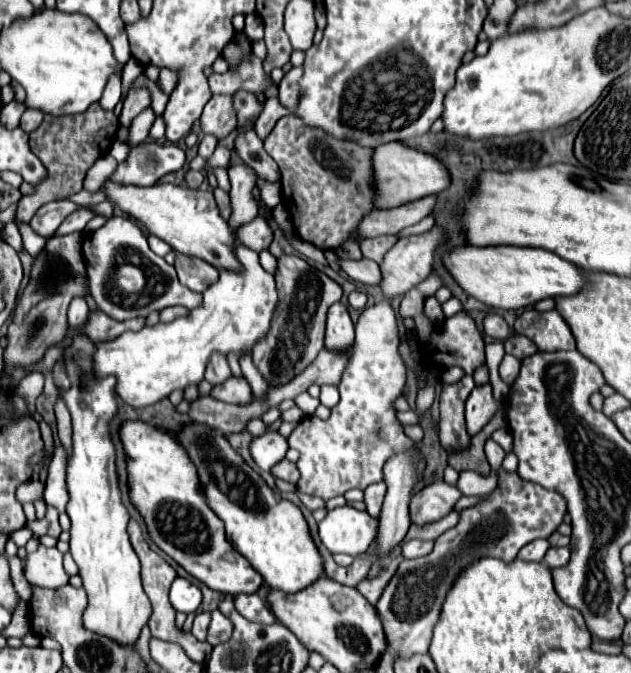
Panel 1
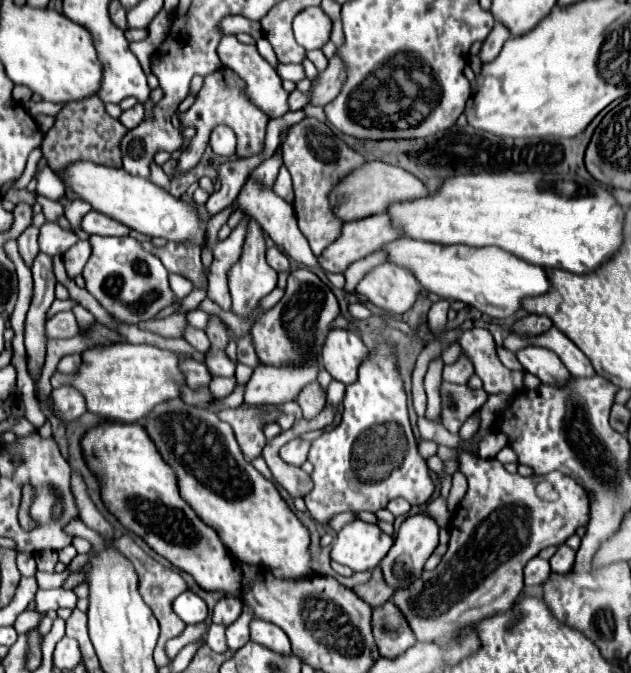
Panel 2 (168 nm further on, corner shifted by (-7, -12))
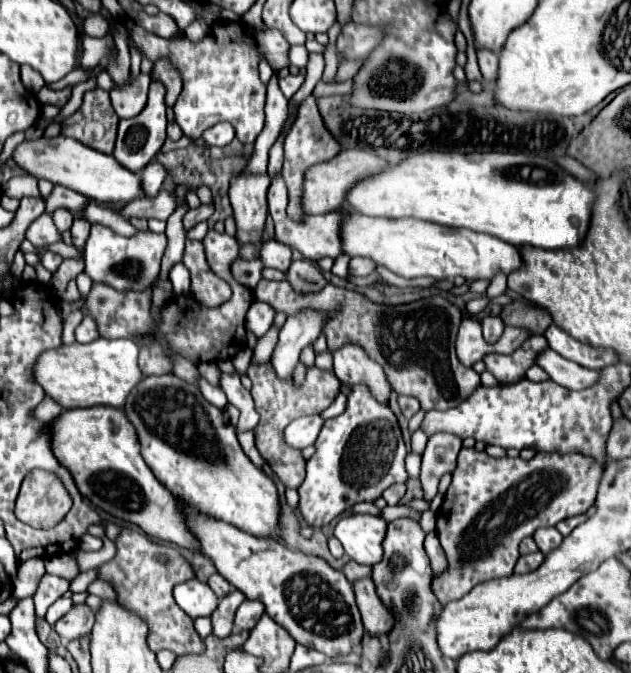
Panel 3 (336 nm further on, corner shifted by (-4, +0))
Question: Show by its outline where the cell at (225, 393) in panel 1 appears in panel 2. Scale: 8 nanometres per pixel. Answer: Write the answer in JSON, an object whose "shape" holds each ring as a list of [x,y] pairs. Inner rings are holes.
{"shape":[[[312,360],[304,368],[274,368],[260,364],[244,386],[244,404],[286,404],[318,376],[318,364]]]}

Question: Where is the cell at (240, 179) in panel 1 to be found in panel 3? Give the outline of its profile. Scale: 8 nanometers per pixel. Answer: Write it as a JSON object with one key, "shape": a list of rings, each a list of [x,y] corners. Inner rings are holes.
{"shape":[[[215,230],[207,232],[203,244],[205,244],[205,254],[207,254],[207,262],[211,270],[219,278],[223,278],[233,290],[233,296],[217,308],[205,308],[203,304],[197,304],[197,300],[193,300],[191,296],[187,298],[173,296],[161,306],[159,318],[155,320],[151,316],[151,310],[153,310],[151,288],[149,292],[117,292],[115,288],[109,288],[105,284],[93,284],[89,296],[85,298],[85,308],[93,316],[101,338],[107,338],[107,340],[129,338],[137,342],[139,364],[143,374],[169,374],[173,370],[173,360],[169,358],[167,350],[173,350],[175,354],[199,366],[203,362],[231,360],[237,352],[241,352],[247,346],[245,316],[255,296],[253,296],[253,290],[245,288],[243,284],[237,284],[237,280],[233,280],[233,274],[231,274],[231,264],[233,264],[233,258],[237,258],[239,244],[235,238],[227,234],[217,234]],[[141,340],[147,340],[147,344],[141,344]],[[159,340],[163,340],[165,344],[161,344]]]}

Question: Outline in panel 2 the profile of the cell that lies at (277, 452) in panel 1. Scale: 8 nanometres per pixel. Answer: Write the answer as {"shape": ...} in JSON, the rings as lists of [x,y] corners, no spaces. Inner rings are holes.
{"shape":[[[294,438],[294,440],[290,440],[288,444],[284,444],[284,446],[280,448],[280,458],[282,458],[286,464],[302,466],[302,464],[306,462],[308,446],[310,446],[310,442],[304,442],[304,440],[300,440],[300,438]]]}

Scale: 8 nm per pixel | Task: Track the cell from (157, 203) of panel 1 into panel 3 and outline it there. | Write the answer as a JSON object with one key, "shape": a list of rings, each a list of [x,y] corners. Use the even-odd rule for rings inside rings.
{"shape":[[[57,136],[57,138],[37,138],[37,140],[23,140],[13,156],[17,166],[21,166],[27,174],[35,178],[45,178],[53,184],[67,186],[95,202],[131,202],[135,198],[143,198],[139,178],[123,168],[113,156],[101,154],[73,138]]]}

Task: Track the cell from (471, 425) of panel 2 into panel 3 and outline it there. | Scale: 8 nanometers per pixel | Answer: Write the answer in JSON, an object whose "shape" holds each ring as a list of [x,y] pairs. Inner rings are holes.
{"shape":[[[435,434],[429,438],[421,466],[421,484],[425,502],[431,504],[431,500],[437,494],[439,478],[447,472],[453,472],[453,468],[457,466],[459,450],[461,450],[461,438],[453,434]]]}

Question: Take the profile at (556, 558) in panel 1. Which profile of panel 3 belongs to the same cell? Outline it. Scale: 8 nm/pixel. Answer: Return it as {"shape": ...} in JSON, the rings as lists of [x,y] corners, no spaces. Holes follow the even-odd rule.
{"shape":[[[541,528],[537,534],[533,534],[533,540],[543,554],[549,554],[553,548],[561,544],[563,536],[557,532],[557,528]]]}

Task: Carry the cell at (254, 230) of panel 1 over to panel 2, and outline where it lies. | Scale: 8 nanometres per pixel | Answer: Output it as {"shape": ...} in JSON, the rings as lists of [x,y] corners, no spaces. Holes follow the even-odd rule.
{"shape":[[[268,246],[268,248],[266,248],[266,260],[268,260],[268,264],[270,264],[276,272],[288,270],[288,258],[286,258],[286,254],[284,254],[278,246]]]}

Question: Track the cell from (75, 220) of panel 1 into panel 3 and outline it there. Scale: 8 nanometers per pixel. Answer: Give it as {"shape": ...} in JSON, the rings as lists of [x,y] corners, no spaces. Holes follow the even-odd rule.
{"shape":[[[43,214],[39,216],[29,228],[27,228],[27,236],[25,236],[35,248],[41,248],[41,246],[49,246],[53,242],[59,242],[61,236],[53,224],[53,218],[51,214]]]}

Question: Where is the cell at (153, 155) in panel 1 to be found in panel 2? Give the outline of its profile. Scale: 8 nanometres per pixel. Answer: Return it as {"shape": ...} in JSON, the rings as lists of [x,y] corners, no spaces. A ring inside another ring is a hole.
{"shape":[[[220,68],[220,72],[214,72],[214,74],[204,78],[204,86],[202,86],[202,90],[196,96],[194,106],[188,112],[180,114],[180,120],[182,120],[184,126],[194,126],[196,128],[196,136],[192,138],[190,148],[186,148],[182,152],[182,156],[178,158],[178,164],[176,164],[174,172],[170,174],[170,178],[186,174],[198,164],[198,160],[200,160],[200,156],[204,152],[204,146],[208,142],[208,136],[210,136],[212,128],[218,126],[218,124],[230,126],[234,130],[234,134],[238,136],[238,156],[240,158],[250,158],[250,156],[262,154],[264,152],[266,124],[268,124],[270,118],[244,96],[242,82],[238,80],[238,76],[234,76],[234,72],[230,72],[226,68]]]}

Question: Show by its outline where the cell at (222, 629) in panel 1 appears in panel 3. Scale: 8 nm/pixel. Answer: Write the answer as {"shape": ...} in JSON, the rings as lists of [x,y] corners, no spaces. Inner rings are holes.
{"shape":[[[245,600],[235,614],[235,630],[251,630],[263,614],[265,614],[265,606],[261,602]]]}

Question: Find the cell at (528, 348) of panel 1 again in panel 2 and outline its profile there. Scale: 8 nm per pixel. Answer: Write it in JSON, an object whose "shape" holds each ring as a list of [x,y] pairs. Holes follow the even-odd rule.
{"shape":[[[498,348],[498,356],[500,356],[500,362],[502,362],[506,368],[510,368],[510,370],[524,370],[522,364],[516,360],[514,352],[510,352],[510,350],[506,350],[506,348]]]}

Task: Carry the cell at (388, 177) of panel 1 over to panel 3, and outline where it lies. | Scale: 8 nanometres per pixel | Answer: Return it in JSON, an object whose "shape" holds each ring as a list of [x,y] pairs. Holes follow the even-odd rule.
{"shape":[[[343,150],[333,160],[315,164],[313,168],[309,168],[309,172],[305,172],[305,188],[301,192],[301,206],[305,208],[305,214],[327,214],[337,210],[345,204],[345,194],[355,182],[381,172],[385,166],[385,160],[363,150]]]}

